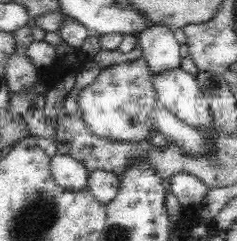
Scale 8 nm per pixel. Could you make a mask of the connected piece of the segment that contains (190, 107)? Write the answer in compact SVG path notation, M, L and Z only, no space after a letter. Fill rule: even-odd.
M173 67L161 73L151 73L156 98L177 119L191 127L207 126L212 122L212 108L205 101L195 75Z

